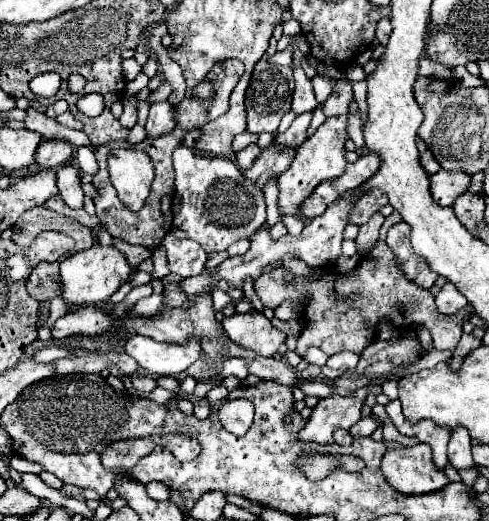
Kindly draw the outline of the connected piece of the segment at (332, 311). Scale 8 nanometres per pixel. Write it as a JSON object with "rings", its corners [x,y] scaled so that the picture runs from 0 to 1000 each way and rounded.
{"rings":[[[802,407],[789,418],[789,426],[777,438],[777,457],[769,472],[740,495],[740,514],[732,511],[716,526],[691,526],[683,514],[638,514],[634,530],[601,530],[601,537],[585,545],[581,530],[589,530],[593,518],[573,511],[552,526],[536,526],[528,541],[519,541],[528,572],[548,591],[573,587],[581,576],[626,572],[618,599],[626,626],[618,630],[605,664],[605,676],[613,683],[622,683],[634,664],[658,668],[671,683],[695,672],[740,679],[740,672],[765,656],[777,614],[793,614],[802,626],[863,622],[875,630],[888,668],[896,672],[933,668],[945,645],[945,614],[953,610],[953,603],[949,599],[937,599],[928,607],[896,603],[883,564],[826,534],[826,526],[814,518],[814,507],[806,503],[798,476],[785,464],[793,438],[814,430],[818,422],[822,415],[814,407]]]}

